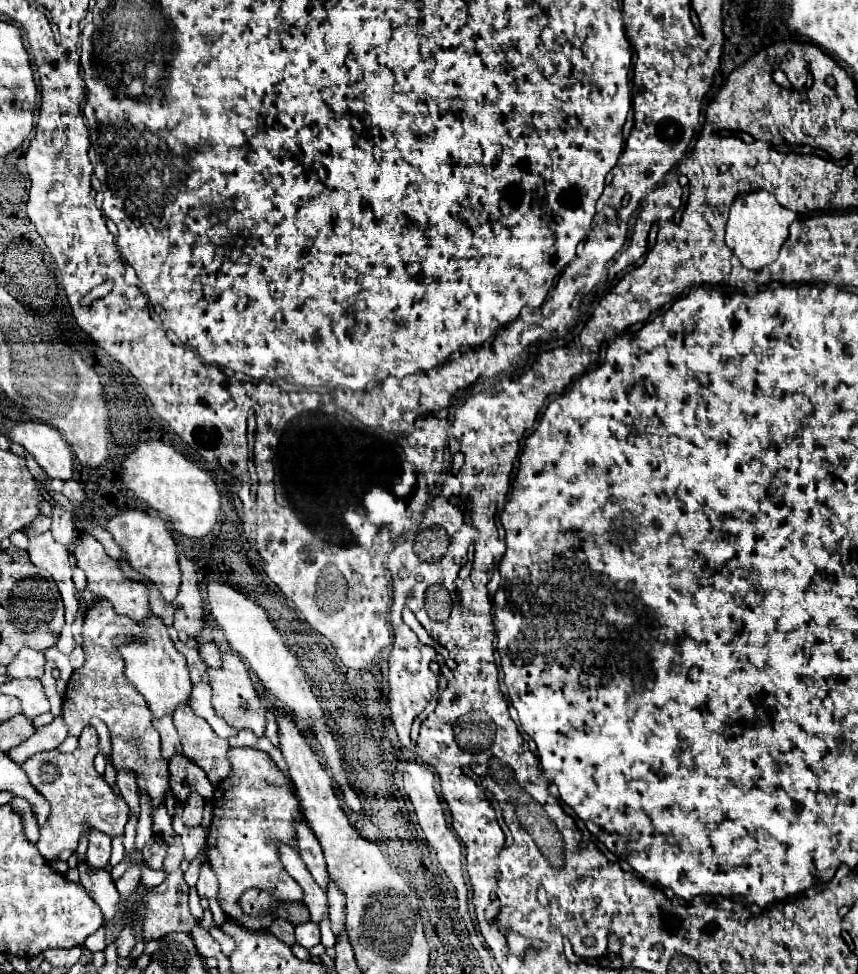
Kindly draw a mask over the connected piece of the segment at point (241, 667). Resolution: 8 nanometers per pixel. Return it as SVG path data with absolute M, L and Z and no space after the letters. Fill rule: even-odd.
M234 654L234 658L232 658L232 660L236 660L236 662L228 662L228 660L230 660L230 658L224 660L224 666L222 666L220 670L208 668L210 686L212 686L212 706L214 706L214 710L218 712L218 716L224 718L230 726L234 726L234 728L238 728L238 730L248 728L248 730L252 730L256 736L264 736L264 728L266 728L266 710L264 710L264 706L262 706L260 696L256 694L256 690L254 690L254 686L252 686L250 672L248 672L246 664L244 664L240 658L236 658L236 654Z

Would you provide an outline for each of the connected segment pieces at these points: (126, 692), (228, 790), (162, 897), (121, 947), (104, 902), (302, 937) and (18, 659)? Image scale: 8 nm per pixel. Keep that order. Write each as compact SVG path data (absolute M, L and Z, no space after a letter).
M100 598L86 610L84 616L84 652L86 662L70 676L62 716L72 736L80 736L82 728L92 716L104 720L112 736L112 762L116 770L132 770L138 774L138 794L148 794L152 810L156 810L170 790L168 786L168 762L160 754L160 736L152 726L152 712L144 696L126 680L124 660L120 658L118 646L133 639L145 640L146 634L140 624L126 616L118 616L112 604Z
M230 748L228 760L232 770L226 780L214 788L214 820L208 828L206 854L208 864L218 876L218 902L224 914L238 918L252 930L262 930L268 928L274 918L270 914L260 918L244 916L238 896L248 888L260 888L274 894L278 900L302 900L302 888L284 870L276 848L278 842L284 842L298 850L294 824L300 818L300 804L268 754L252 748Z
M174 838L174 844L168 848L168 854L164 860L164 870L168 870L168 878L146 894L148 902L140 910L140 916L144 922L144 928L142 928L144 940L158 940L172 932L190 932L198 924L198 920L190 914L190 908L188 908L188 884L182 878L180 862L182 862L182 844L180 844L180 838Z
M126 925L116 939L117 952L119 957L127 957L136 944L132 926Z
M86 864L78 866L80 870L80 884L86 888L90 898L100 906L104 920L110 922L118 908L122 906L122 896L118 894L110 874L106 870L90 870Z
M304 922L296 926L296 942L304 948L312 948L320 943L320 930L314 922Z
M22 648L22 652L18 652L18 656L14 656L14 660L8 664L6 676L8 678L42 678L44 662L46 658L42 652Z

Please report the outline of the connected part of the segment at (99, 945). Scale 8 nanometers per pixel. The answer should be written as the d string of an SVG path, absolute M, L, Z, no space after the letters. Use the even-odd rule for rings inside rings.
M100 928L94 934L86 938L84 942L84 948L88 948L90 952L98 952L98 950L104 950L106 948L106 930Z

